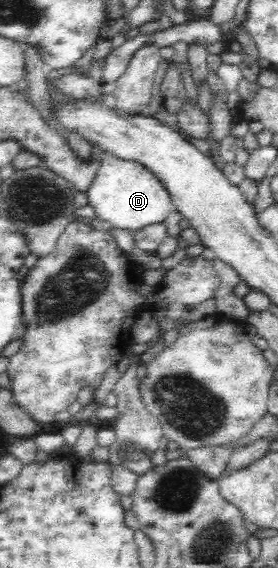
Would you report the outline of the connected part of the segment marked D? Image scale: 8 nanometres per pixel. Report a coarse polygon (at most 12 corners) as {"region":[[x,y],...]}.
{"region":[[111,152],[86,193],[99,220],[131,233],[175,210],[147,166]]}

